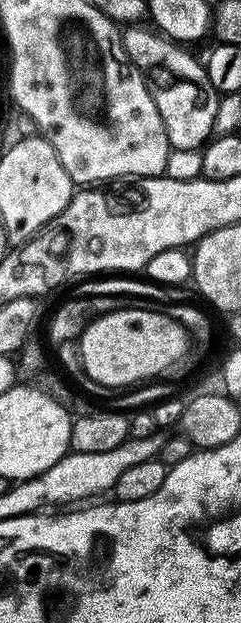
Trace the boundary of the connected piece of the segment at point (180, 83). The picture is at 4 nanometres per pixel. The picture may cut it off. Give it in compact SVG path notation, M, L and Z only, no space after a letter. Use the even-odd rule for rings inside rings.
M128 28L123 31L124 52L137 70L147 72L148 91L154 100L154 108L158 108L158 116L162 116L169 147L172 150L200 150L213 137L221 95L208 83L201 67L199 70L192 66L185 72L184 78L179 78L166 67L160 66L164 62L164 53L167 52L169 43L155 33L152 35L140 29L144 28Z

